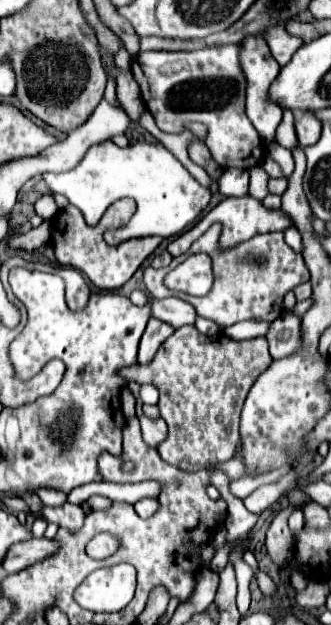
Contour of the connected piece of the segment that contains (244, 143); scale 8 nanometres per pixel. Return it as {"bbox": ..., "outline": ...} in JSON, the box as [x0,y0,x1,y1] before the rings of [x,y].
{"bbox":[130,45,264,169],"outline":[[[224,45],[224,47],[210,47],[210,49],[200,49],[200,51],[148,51],[148,53],[138,53],[132,59],[130,71],[134,79],[140,85],[142,99],[156,119],[156,125],[166,131],[166,133],[182,133],[186,131],[184,125],[188,123],[202,123],[206,125],[208,133],[204,139],[204,145],[210,149],[214,161],[220,167],[242,167],[250,169],[254,165],[260,165],[264,159],[264,141],[256,133],[254,125],[246,117],[244,109],[244,97],[246,97],[246,79],[238,63],[238,45]]]}

